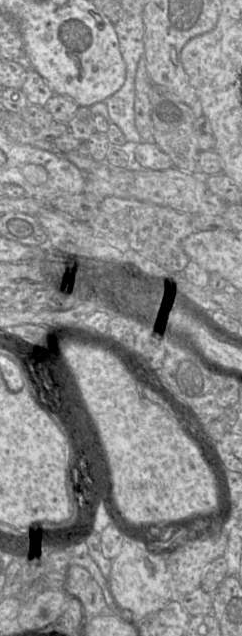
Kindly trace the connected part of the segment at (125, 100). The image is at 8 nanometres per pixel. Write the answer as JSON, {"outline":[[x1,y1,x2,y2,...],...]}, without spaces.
{"outline":[[126,77,123,86,104,103,107,105,110,123,117,125,124,133,128,148,142,141,135,125,135,77]]}

